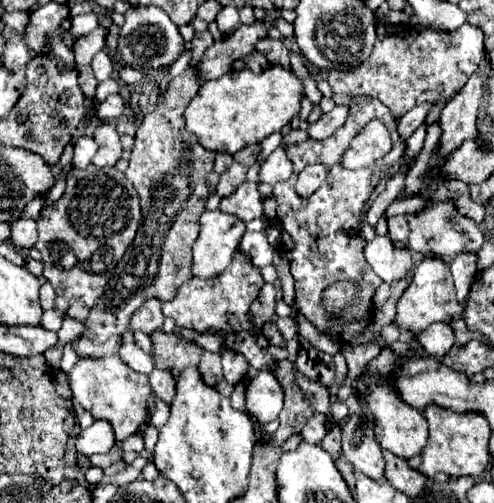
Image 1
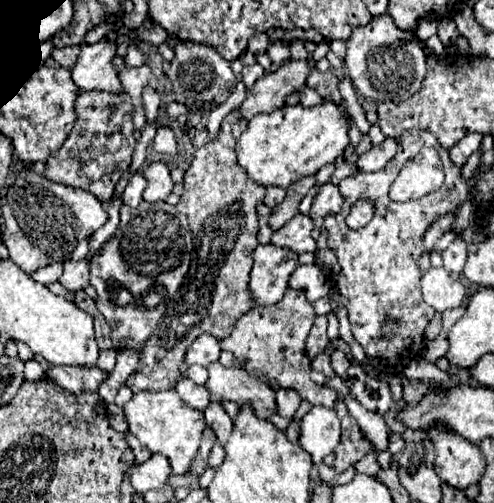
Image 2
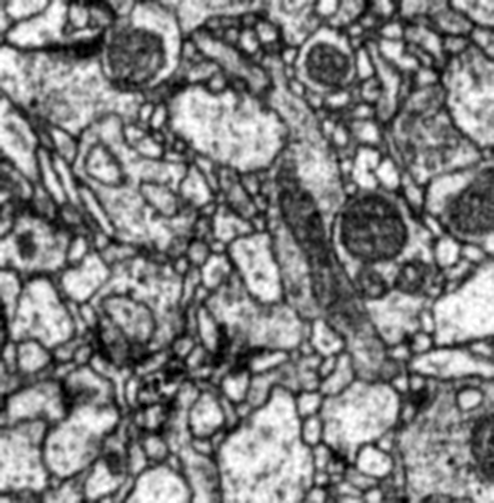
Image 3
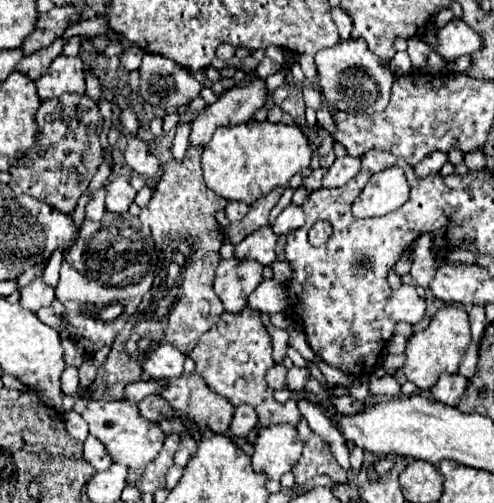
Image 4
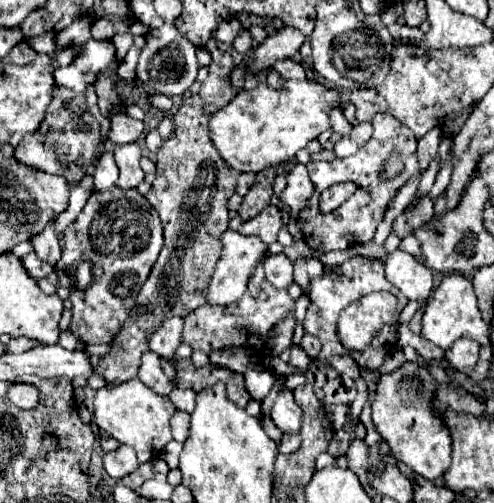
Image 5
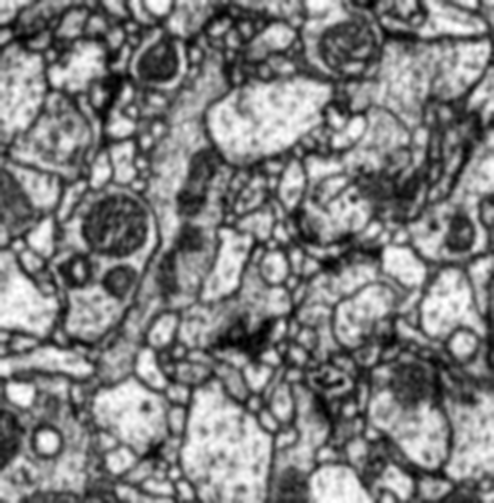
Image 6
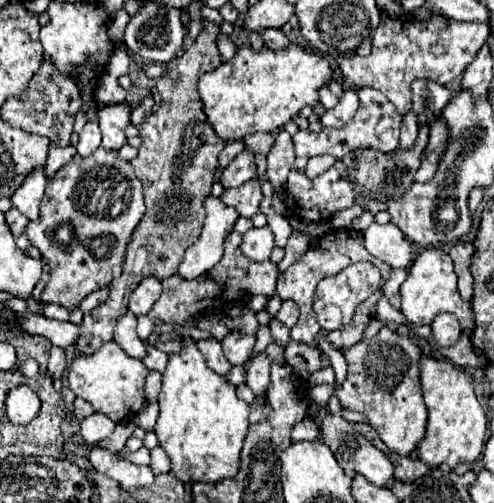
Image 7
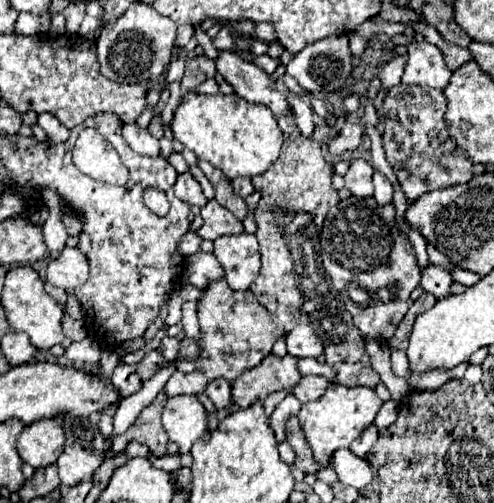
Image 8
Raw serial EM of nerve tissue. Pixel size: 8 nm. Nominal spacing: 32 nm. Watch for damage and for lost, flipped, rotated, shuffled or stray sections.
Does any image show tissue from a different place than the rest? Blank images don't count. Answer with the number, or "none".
none

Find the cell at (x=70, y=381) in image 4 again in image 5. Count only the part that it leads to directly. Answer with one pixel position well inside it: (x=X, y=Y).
(x=68, y=341)

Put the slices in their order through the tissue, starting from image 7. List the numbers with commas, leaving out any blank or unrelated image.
7, 6, 5, 3, 1, 2, 8, 4

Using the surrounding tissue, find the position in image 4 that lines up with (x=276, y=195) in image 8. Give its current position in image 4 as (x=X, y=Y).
(x=203, y=217)

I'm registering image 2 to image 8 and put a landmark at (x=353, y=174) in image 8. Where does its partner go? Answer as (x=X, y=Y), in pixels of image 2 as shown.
(x=162, y=179)

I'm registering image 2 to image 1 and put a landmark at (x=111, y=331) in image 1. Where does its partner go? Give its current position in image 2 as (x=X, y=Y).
(x=166, y=365)

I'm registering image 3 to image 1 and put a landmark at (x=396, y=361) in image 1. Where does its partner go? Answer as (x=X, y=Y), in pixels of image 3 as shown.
(x=75, y=381)

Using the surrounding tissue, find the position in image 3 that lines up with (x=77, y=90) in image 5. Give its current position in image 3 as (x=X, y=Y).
(x=416, y=90)

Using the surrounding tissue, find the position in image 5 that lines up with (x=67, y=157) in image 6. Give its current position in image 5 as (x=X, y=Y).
(x=74, y=158)

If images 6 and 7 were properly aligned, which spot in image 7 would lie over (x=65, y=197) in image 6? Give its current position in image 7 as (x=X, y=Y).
(x=53, y=162)

